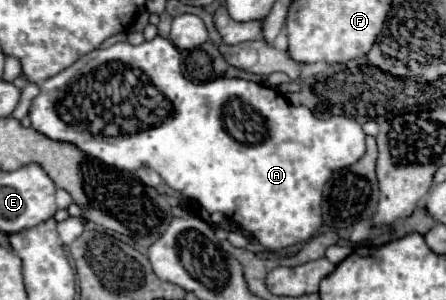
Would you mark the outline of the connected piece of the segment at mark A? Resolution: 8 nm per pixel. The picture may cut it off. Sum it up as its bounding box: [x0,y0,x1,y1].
[28,35,366,251]

